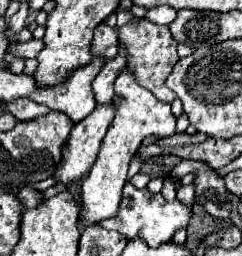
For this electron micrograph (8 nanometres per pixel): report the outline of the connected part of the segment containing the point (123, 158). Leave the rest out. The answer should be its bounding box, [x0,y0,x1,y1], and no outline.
[80,70,176,226]

